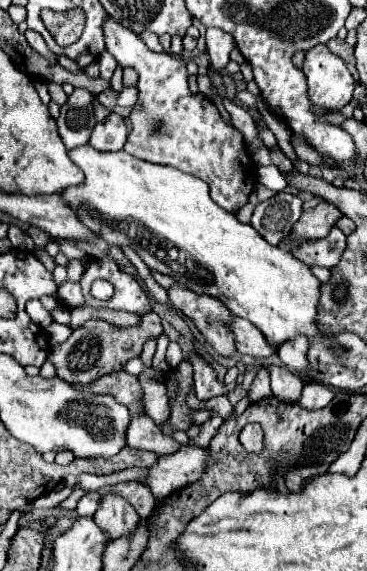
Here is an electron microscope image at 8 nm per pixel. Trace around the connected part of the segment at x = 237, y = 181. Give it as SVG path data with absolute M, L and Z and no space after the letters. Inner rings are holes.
M113 17L105 19L103 37L105 37L105 49L117 59L117 63L125 67L133 67L139 73L139 83L137 83L139 99L129 117L131 133L123 149L141 161L171 165L203 179L211 189L211 199L225 211L237 213L247 203L249 193L255 189L255 183L257 183L257 165L253 163L253 159L249 157L243 145L243 135L233 125L227 125L221 119L217 107L205 95L189 93L189 83L187 83L189 75L187 75L183 59L177 59L175 55L167 55L167 53L149 51L145 43L131 29L125 29Z

